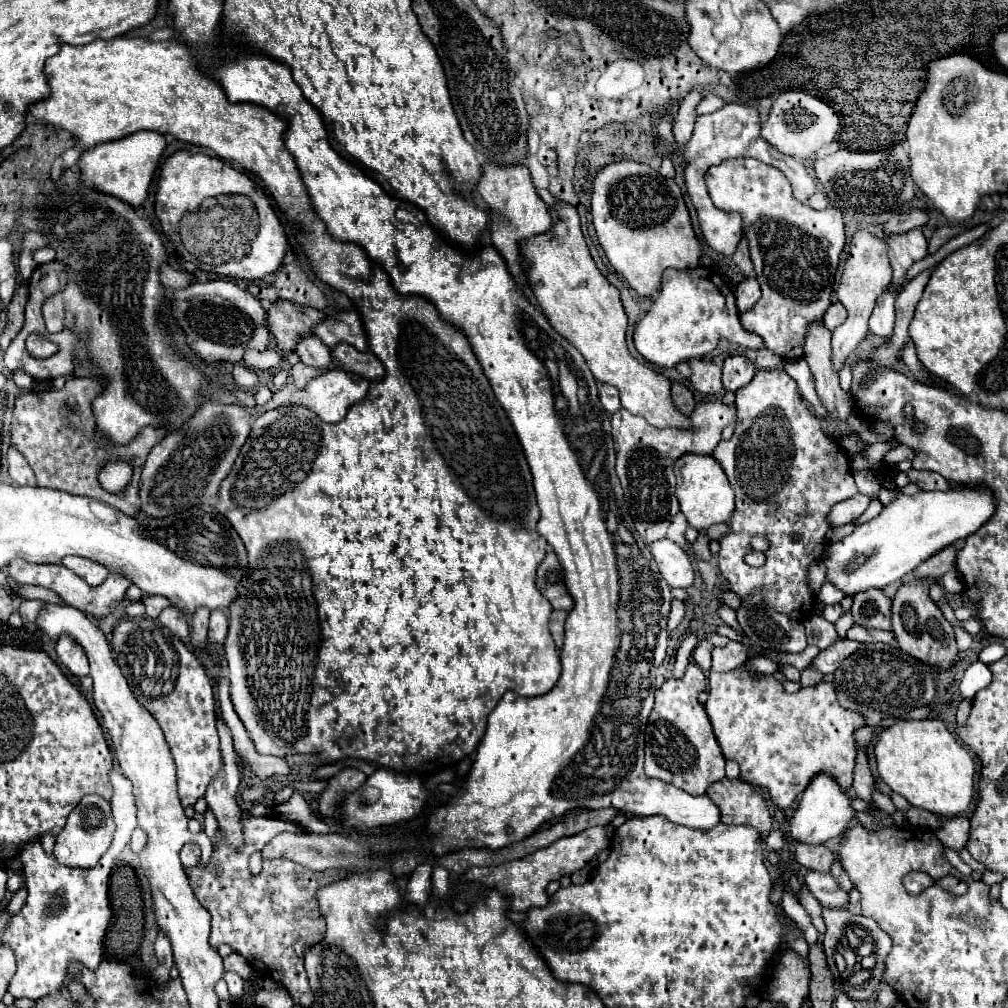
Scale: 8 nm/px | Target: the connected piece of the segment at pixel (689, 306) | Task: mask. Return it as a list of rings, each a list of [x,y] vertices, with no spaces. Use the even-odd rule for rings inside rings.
[[[706,266],[692,270],[668,268],[662,274],[662,286],[654,298],[652,308],[634,328],[636,350],[652,364],[660,368],[672,368],[688,358],[700,358],[712,352],[720,338],[740,344],[742,348],[762,348],[762,338],[746,332],[740,324],[740,314],[734,302],[732,290],[724,280]]]

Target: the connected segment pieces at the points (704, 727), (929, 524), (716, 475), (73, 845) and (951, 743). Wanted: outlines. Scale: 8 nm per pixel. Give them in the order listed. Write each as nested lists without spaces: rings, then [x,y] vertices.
[[[692,662],[680,680],[666,680],[656,688],[656,704],[646,726],[646,776],[660,778],[692,796],[702,796],[706,788],[724,778],[724,756],[714,738],[706,710],[698,704],[698,694],[706,690],[704,672]]]
[[[870,466],[870,472],[876,474],[880,486],[892,490],[896,498],[884,506],[876,518],[854,528],[854,532],[844,540],[828,546],[824,558],[828,570],[826,578],[844,594],[858,594],[860,590],[868,588],[884,588],[900,580],[942,548],[948,548],[954,542],[974,534],[992,518],[996,510],[996,498],[988,486],[962,484],[950,486],[948,490],[920,490],[914,496],[906,496],[898,490],[892,478],[880,472],[880,466]]]
[[[686,454],[674,462],[674,474],[676,474],[676,498],[680,502],[680,512],[686,516],[690,526],[700,530],[730,520],[734,512],[734,492],[730,488],[724,470],[720,470],[720,464],[712,456]]]
[[[84,796],[80,804],[70,812],[68,822],[64,830],[56,836],[54,854],[64,866],[76,866],[76,868],[92,868],[96,862],[104,856],[104,852],[110,848],[114,838],[114,820],[110,814],[110,802],[102,796]]]
[[[926,718],[926,720],[910,720],[910,722],[896,722],[894,726],[880,732],[880,740],[874,746],[876,760],[880,764],[878,774],[880,778],[898,794],[902,794],[912,806],[924,808],[940,818],[954,818],[962,816],[974,798],[974,772],[976,764],[974,758],[964,750],[954,734],[944,726],[938,718]]]

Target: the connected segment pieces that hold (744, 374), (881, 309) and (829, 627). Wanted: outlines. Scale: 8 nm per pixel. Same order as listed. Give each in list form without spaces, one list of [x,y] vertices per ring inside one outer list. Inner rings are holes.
[[[730,356],[724,360],[722,368],[722,384],[726,390],[736,392],[746,386],[754,376],[754,364],[746,356]]]
[[[884,292],[880,300],[876,300],[874,312],[870,316],[870,332],[888,340],[892,336],[894,328],[894,296],[890,292]]]
[[[810,616],[806,622],[806,636],[808,636],[808,644],[818,646],[820,650],[828,648],[830,644],[834,644],[840,636],[836,634],[836,628],[832,622],[828,622],[824,616]]]

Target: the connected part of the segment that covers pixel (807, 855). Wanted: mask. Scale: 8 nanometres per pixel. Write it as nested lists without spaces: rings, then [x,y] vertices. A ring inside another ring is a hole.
[[[796,846],[796,862],[808,870],[820,870],[830,872],[830,866],[834,862],[834,854],[826,846]]]

